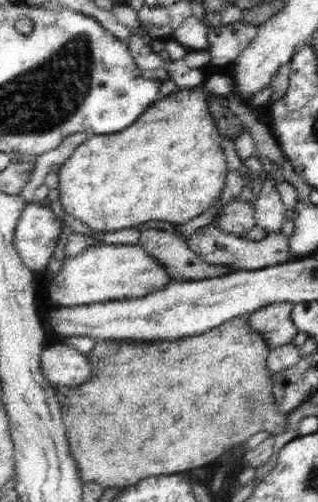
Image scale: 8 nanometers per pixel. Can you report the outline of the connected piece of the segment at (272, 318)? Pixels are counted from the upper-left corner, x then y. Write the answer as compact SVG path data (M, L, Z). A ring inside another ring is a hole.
M271 303L250 315L249 326L252 331L263 335L271 351L287 343L293 343L294 337L299 334L291 321L294 305L295 303Z

